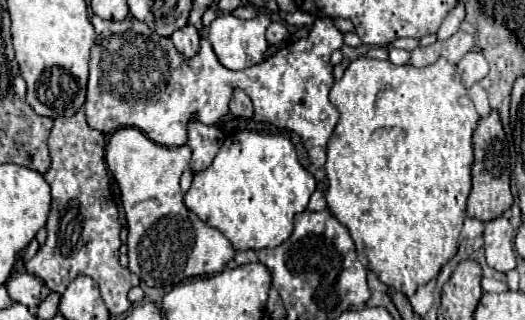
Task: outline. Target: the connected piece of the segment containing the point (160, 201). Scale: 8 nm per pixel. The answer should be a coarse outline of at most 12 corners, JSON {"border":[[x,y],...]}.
{"border":[[118,129],[106,163],[148,287],[224,271],[230,241],[186,209],[190,147]]}

